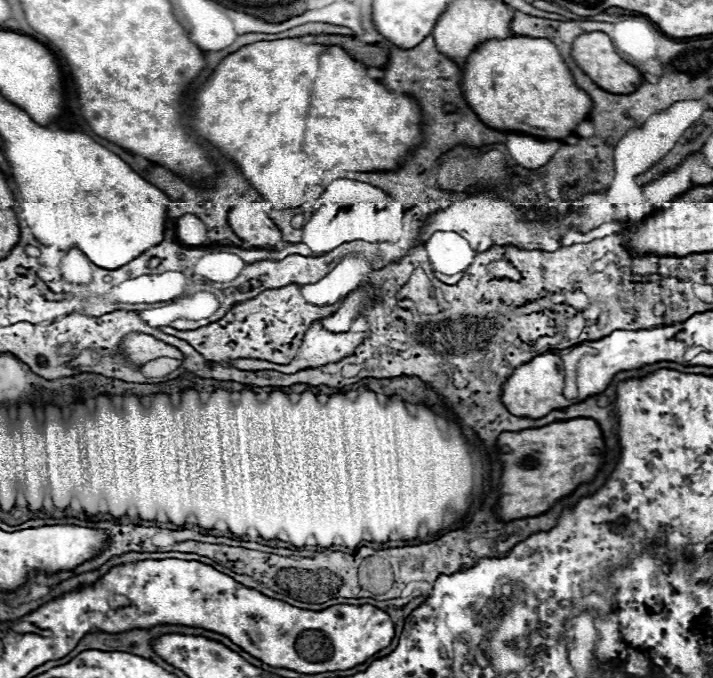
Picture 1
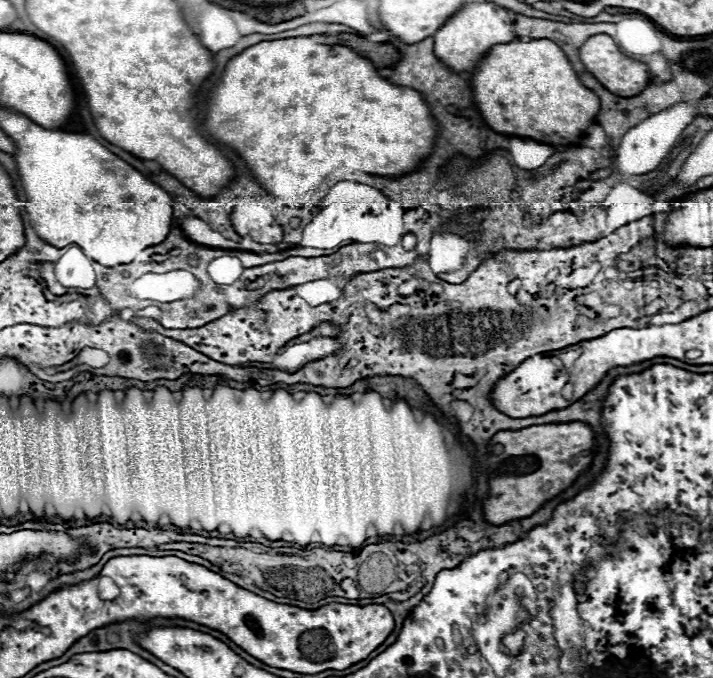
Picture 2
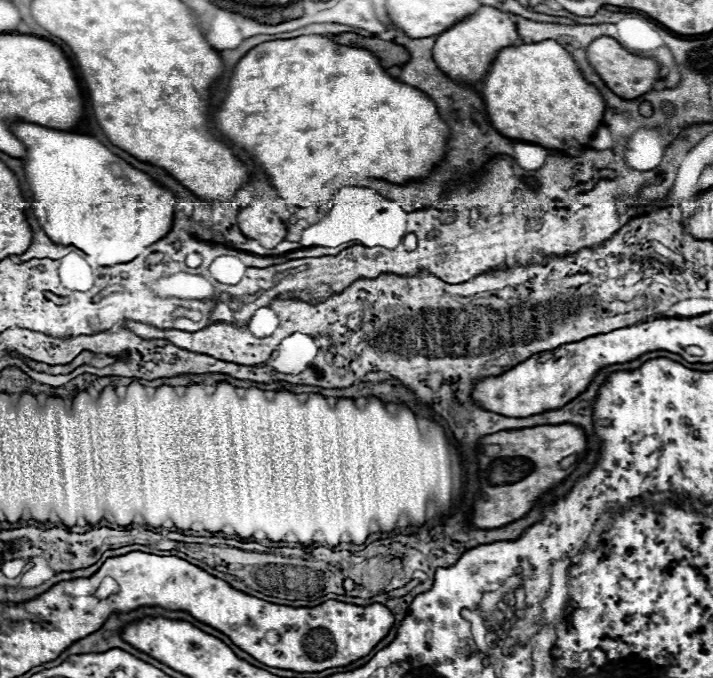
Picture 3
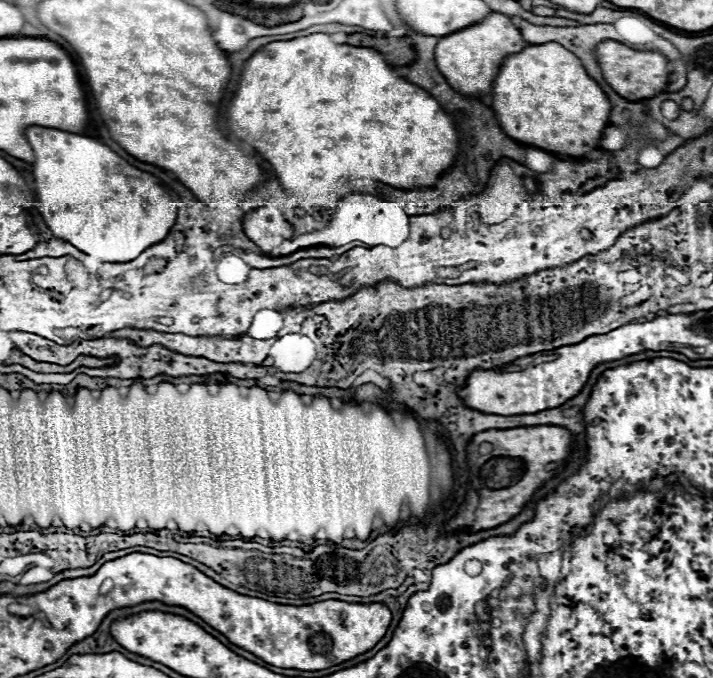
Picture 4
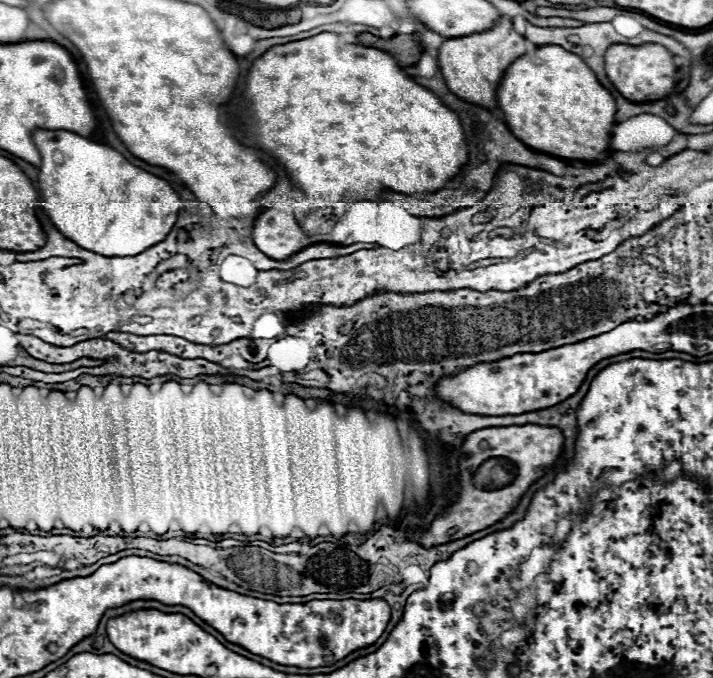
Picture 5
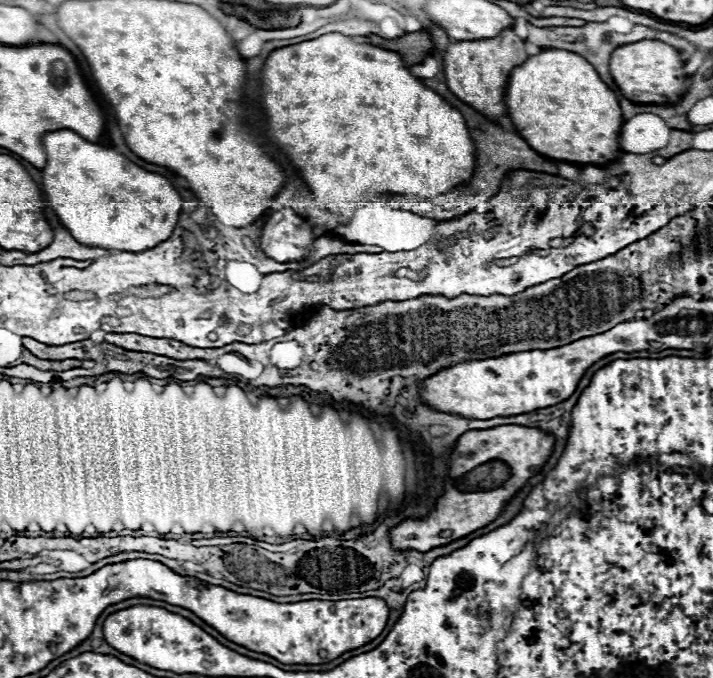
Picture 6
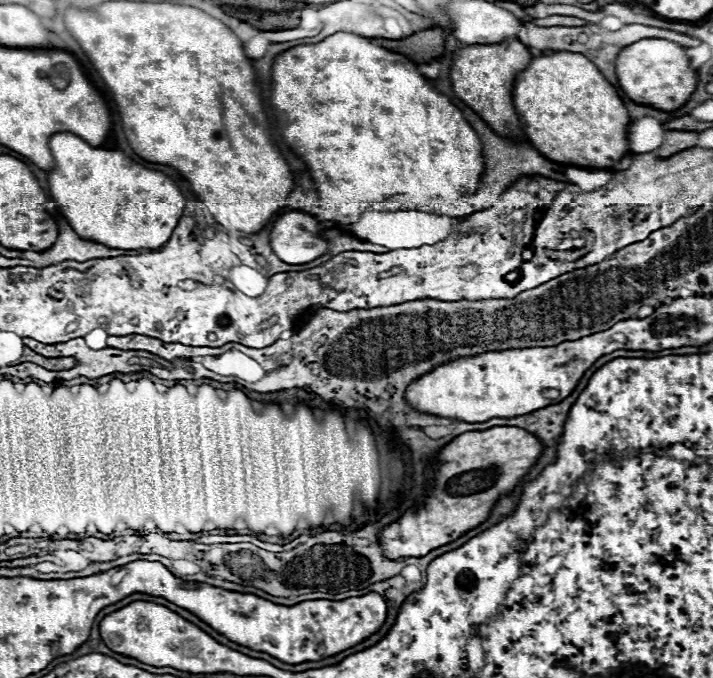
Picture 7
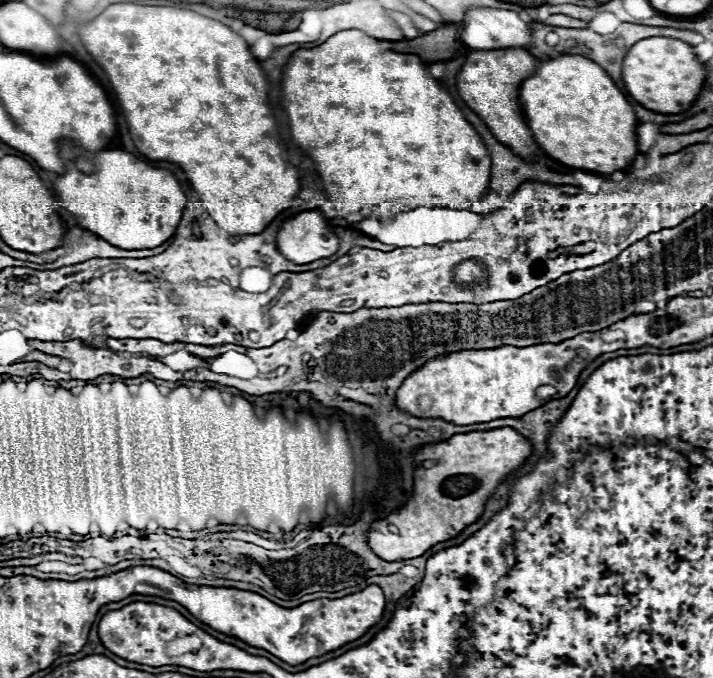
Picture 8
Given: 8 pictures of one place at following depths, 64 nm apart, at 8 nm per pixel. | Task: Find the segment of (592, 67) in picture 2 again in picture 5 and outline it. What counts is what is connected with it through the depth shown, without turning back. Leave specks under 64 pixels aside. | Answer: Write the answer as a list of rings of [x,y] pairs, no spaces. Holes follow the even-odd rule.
[[[614,44],[606,52],[606,74],[616,90],[632,102],[654,102],[676,94],[678,68],[674,66],[674,54],[662,44]]]

